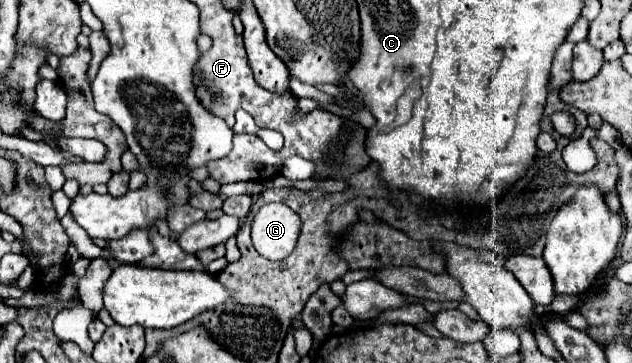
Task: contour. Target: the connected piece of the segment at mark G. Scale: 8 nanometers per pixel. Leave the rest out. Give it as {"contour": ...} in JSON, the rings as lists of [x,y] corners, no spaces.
{"contour":[[[266,204],[252,222],[252,244],[268,260],[282,260],[296,248],[300,216],[284,204]]]}

